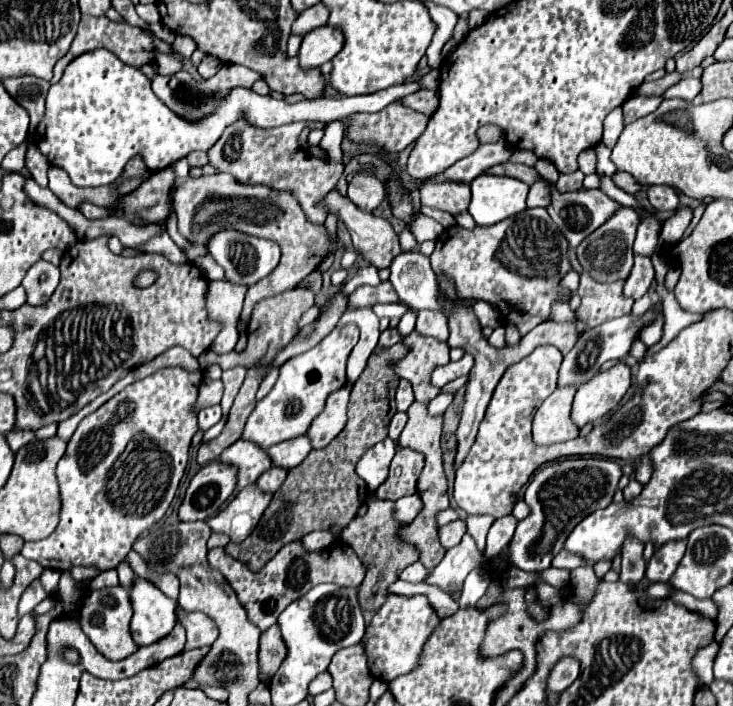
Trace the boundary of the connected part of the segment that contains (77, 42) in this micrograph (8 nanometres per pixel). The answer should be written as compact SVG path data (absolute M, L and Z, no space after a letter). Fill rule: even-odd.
M82 17L80 25L78 25L76 39L74 39L70 51L56 63L56 67L54 67L54 77L52 77L50 83L54 85L54 83L60 81L60 77L62 77L62 73L64 73L66 65L68 65L72 59L76 59L76 57L82 55L82 53L94 51L94 49L98 49L98 47L108 49L108 51L114 53L120 61L124 61L124 63L128 63L128 65L134 65L134 67L138 67L138 69L144 67L144 65L154 65L154 63L156 63L158 75L174 75L174 73L178 73L178 71L184 67L184 65L182 65L182 59L180 59L178 55L174 55L174 53L160 53L160 51L156 49L156 45L154 45L154 39L152 39L148 33L144 33L144 31L138 29L138 27L132 27L132 25L126 23L126 21L110 21L108 17Z

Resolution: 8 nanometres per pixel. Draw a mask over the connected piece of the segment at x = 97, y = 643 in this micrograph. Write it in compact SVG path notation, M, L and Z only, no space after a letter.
M104 587L100 591L88 593L88 603L82 609L82 629L92 645L110 661L120 661L136 653L138 645L130 635L130 619L132 619L132 603L128 601L128 589L124 587Z

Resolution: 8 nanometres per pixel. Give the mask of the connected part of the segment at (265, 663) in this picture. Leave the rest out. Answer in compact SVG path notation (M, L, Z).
M274 623L260 637L260 671L274 675L284 657L286 657L286 647L280 637L280 627L278 623Z

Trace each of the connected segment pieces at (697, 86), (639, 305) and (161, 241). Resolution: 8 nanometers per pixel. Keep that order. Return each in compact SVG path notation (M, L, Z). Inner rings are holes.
M684 77L680 83L672 85L670 89L666 89L664 97L666 99L672 99L672 97L680 97L684 101L692 101L702 89L702 81L700 79L694 79L694 77Z
M646 294L634 302L631 313L634 317L641 317L652 305L652 296Z
M168 233L157 235L136 249L142 253L162 254L173 263L188 262L186 254L174 243Z

